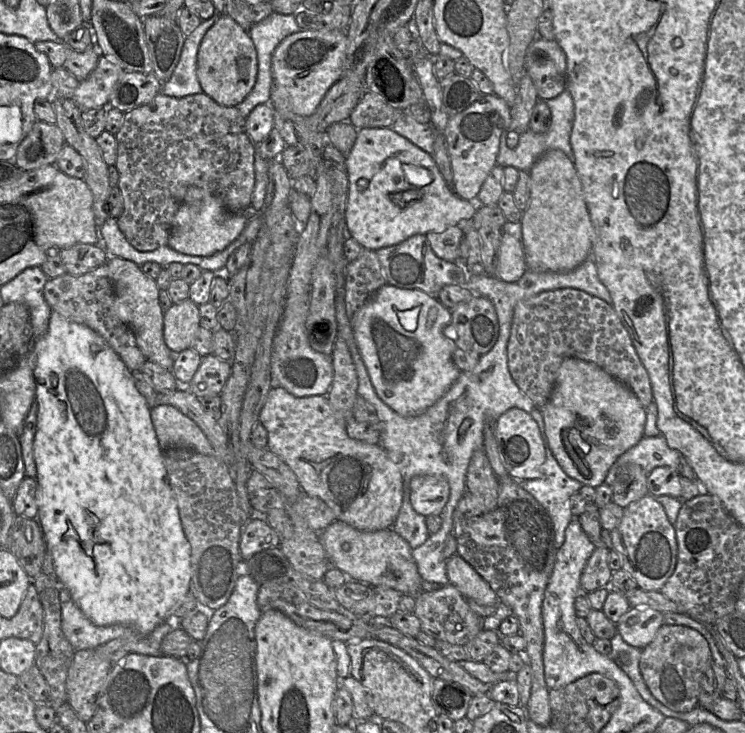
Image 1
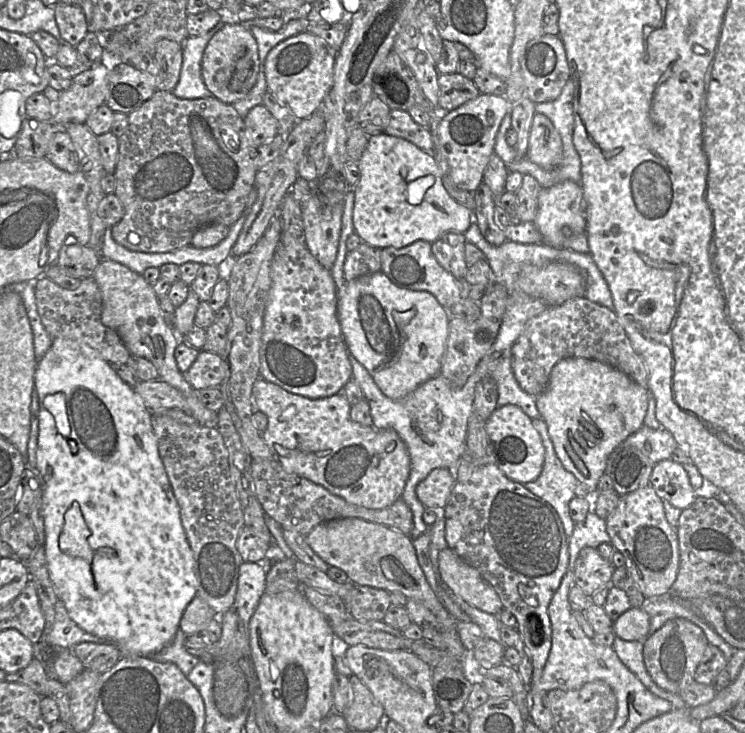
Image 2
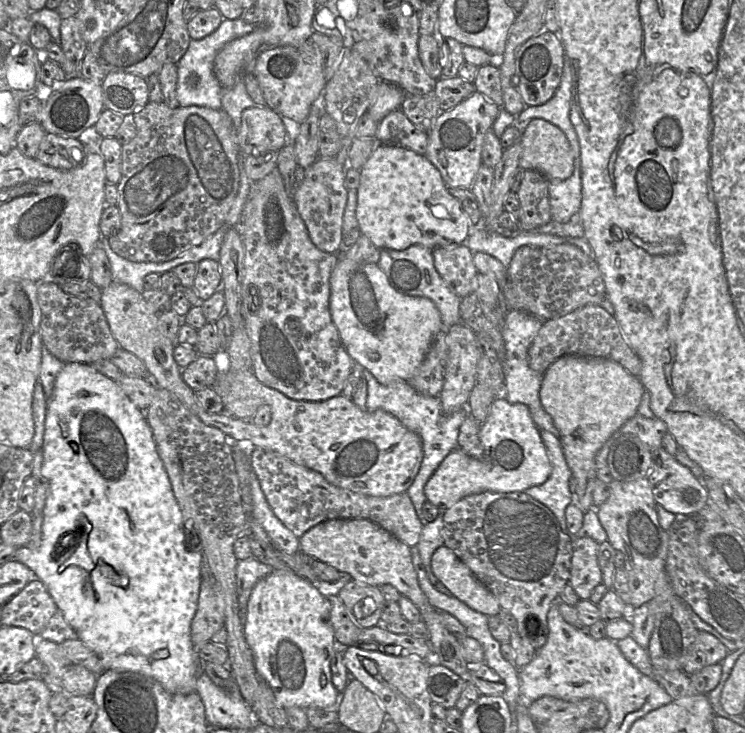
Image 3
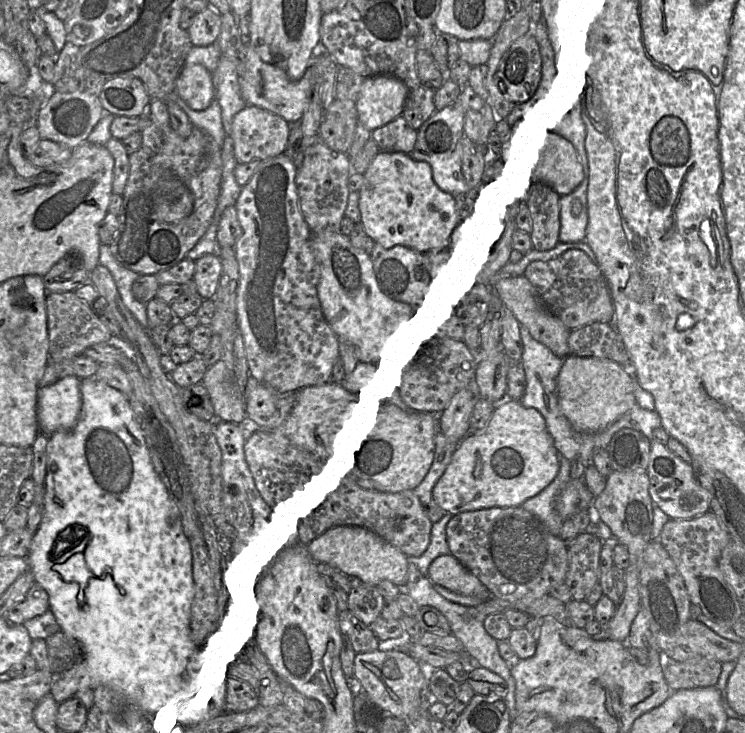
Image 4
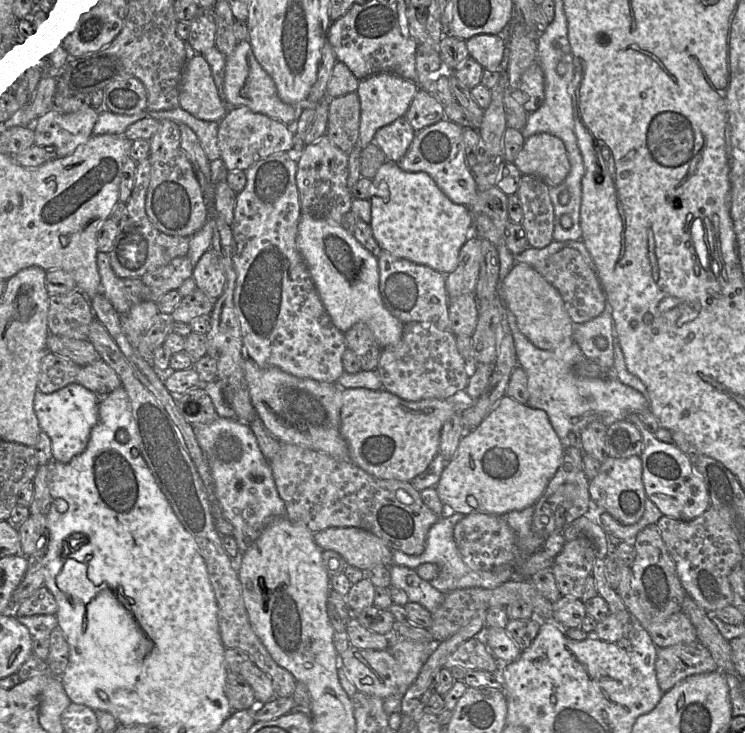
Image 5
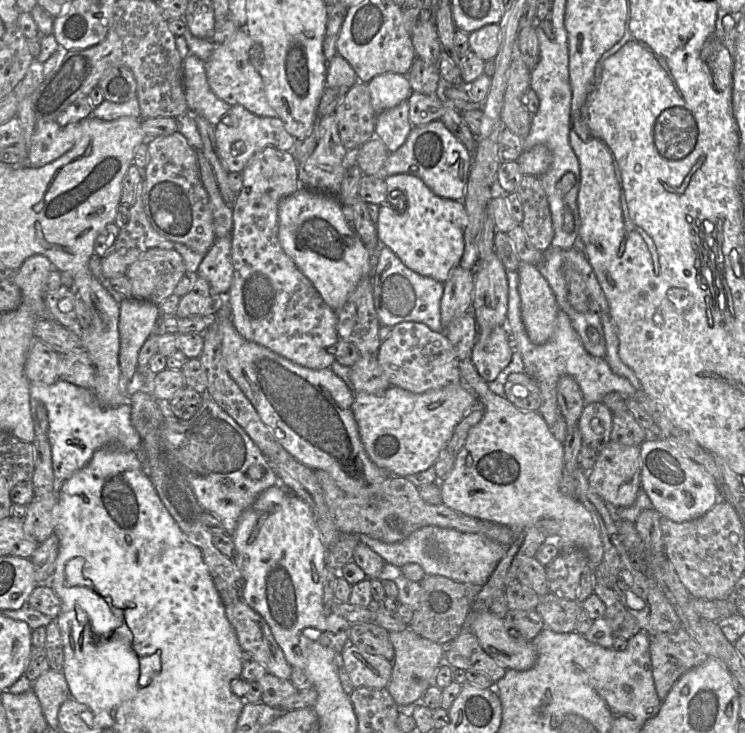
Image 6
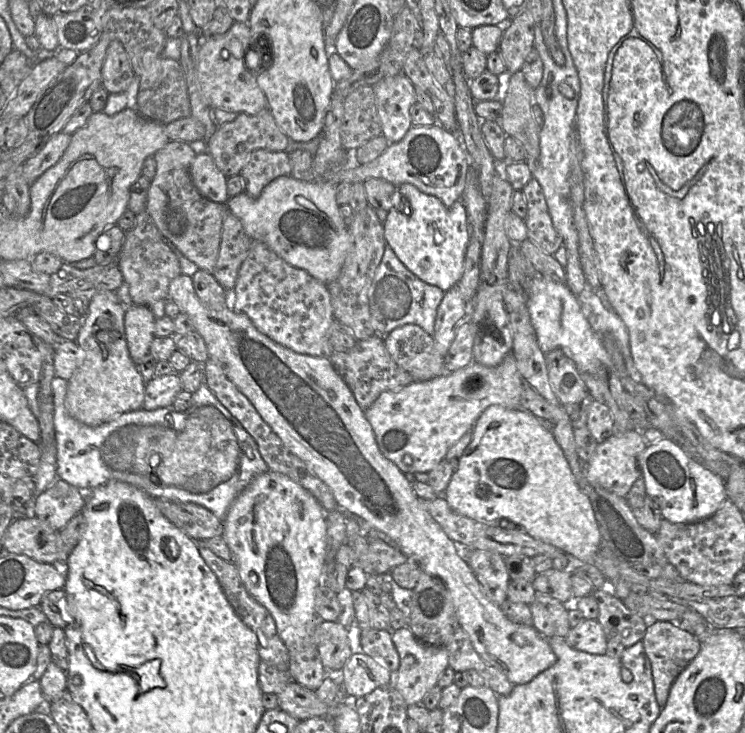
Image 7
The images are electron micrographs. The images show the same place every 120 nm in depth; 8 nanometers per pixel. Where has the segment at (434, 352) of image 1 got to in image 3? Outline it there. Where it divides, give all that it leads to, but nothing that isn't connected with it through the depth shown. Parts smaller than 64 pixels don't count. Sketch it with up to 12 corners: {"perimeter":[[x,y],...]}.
{"perimeter":[[341,257],[330,313],[355,363],[408,381],[444,331],[426,297]]}

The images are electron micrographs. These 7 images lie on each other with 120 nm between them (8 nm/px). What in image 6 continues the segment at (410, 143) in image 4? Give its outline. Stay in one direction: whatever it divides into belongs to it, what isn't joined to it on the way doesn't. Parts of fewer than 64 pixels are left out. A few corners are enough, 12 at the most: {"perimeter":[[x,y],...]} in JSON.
{"perimeter":[[404,100],[376,115],[374,137],[389,152],[412,127]]}

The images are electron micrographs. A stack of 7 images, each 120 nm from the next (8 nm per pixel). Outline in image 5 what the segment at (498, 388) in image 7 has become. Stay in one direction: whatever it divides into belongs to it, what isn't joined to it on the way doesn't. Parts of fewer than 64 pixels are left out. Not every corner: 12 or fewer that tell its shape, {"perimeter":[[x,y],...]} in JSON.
{"perimeter":[[341,390],[349,459],[410,482],[439,453],[452,399]]}

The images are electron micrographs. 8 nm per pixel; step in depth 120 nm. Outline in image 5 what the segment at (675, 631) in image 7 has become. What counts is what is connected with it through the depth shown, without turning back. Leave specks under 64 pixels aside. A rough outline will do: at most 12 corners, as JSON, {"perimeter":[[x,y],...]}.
{"perimeter":[[699,642],[657,647],[663,693],[688,676],[718,670]]}

